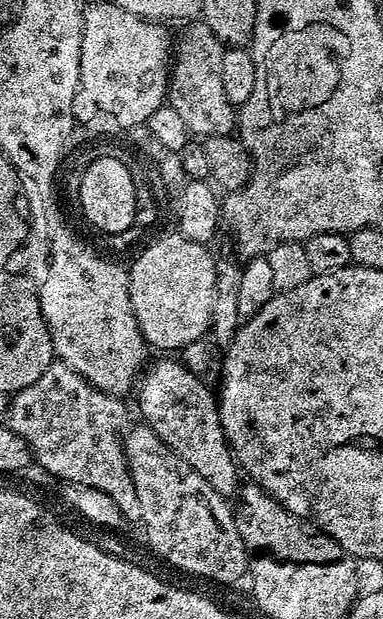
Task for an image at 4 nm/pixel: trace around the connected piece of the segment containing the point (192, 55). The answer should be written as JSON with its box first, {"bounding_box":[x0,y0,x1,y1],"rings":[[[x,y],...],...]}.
{"bounding_box":[169,20,237,139],"rings":[[[202,20],[192,21],[186,27],[183,34],[183,43],[178,43],[177,53],[173,58],[171,72],[171,84],[169,87],[169,104],[184,118],[185,124],[189,124],[192,135],[202,139],[211,137],[225,137],[234,135],[237,130],[237,107],[229,100],[225,92],[225,80],[221,76],[225,47],[221,40],[217,40],[215,33],[208,28]]]}

